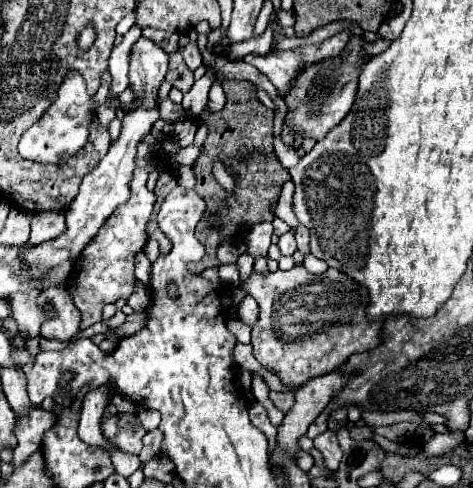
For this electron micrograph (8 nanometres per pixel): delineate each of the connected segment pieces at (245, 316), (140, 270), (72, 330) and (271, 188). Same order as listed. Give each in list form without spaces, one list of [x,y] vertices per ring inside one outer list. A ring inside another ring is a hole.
[[[247,297],[237,305],[237,317],[245,323],[245,325],[253,325],[253,321],[257,319],[257,303],[253,301],[253,297]]]
[[[144,252],[137,253],[137,257],[135,257],[135,276],[146,286],[150,285],[149,277],[151,265],[151,262],[148,260]]]
[[[65,287],[59,289],[45,289],[45,297],[41,297],[41,305],[49,301],[57,309],[57,317],[47,321],[41,327],[41,335],[47,339],[69,341],[81,331],[81,311],[73,307],[73,301]]]
[[[221,81],[223,85],[223,91],[225,91],[225,97],[227,97],[227,103],[221,111],[211,111],[209,107],[203,109],[203,113],[195,119],[197,125],[205,125],[209,129],[207,133],[207,139],[205,139],[205,145],[203,145],[203,153],[197,157],[197,161],[193,163],[193,173],[195,173],[195,191],[199,197],[203,197],[207,209],[205,209],[205,215],[203,219],[199,221],[197,229],[195,229],[195,237],[203,243],[205,247],[205,257],[197,263],[191,263],[191,273],[201,273],[203,269],[207,267],[217,267],[219,265],[219,259],[217,259],[217,247],[223,243],[223,241],[229,241],[229,239],[235,239],[235,237],[241,237],[247,229],[251,229],[251,225],[257,225],[261,221],[273,221],[273,201],[275,197],[279,195],[283,183],[291,177],[289,171],[279,163],[277,159],[277,153],[273,149],[273,109],[265,107],[263,103],[259,103],[255,99],[255,93],[253,93],[253,87],[249,81]],[[213,161],[221,161],[227,169],[233,171],[233,177],[237,179],[235,183],[235,193],[229,193],[225,191],[217,179],[213,177]]]

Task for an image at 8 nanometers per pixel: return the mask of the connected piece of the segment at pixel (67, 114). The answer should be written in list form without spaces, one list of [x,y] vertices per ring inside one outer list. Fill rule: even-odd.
[[[69,69],[63,83],[59,85],[57,91],[57,99],[53,101],[53,105],[41,115],[41,119],[37,121],[37,125],[31,125],[21,141],[19,141],[19,155],[23,159],[31,159],[37,163],[51,163],[51,165],[59,165],[71,157],[75,157],[79,153],[79,149],[87,143],[89,139],[89,127],[95,119],[95,111],[103,105],[110,93],[111,76],[104,73],[101,85],[95,95],[89,95],[85,89],[85,81],[81,77],[79,71]]]

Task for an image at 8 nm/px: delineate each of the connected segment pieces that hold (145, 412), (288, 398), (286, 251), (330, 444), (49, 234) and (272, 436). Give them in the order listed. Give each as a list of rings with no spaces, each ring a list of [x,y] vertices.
[[[139,409],[137,411],[137,417],[141,421],[141,425],[147,429],[147,431],[155,431],[159,427],[159,421],[161,421],[161,415],[153,409]]]
[[[269,389],[269,399],[271,399],[273,405],[275,405],[277,409],[281,409],[283,413],[287,413],[287,409],[291,409],[291,405],[293,405],[293,393],[279,393],[279,391]]]
[[[287,231],[285,235],[281,235],[279,237],[279,249],[281,249],[281,253],[283,255],[293,255],[295,253],[295,235],[293,235],[293,231]]]
[[[325,431],[319,437],[315,437],[313,443],[315,443],[315,449],[325,457],[325,465],[331,471],[335,471],[341,461],[341,449],[337,445],[337,435],[333,431]]]
[[[45,211],[35,213],[31,221],[29,243],[37,245],[47,239],[55,239],[65,231],[65,211]]]
[[[258,402],[254,403],[249,408],[249,417],[255,427],[263,429],[263,433],[267,435],[269,451],[272,451],[277,441],[277,428],[271,424],[265,408]]]

